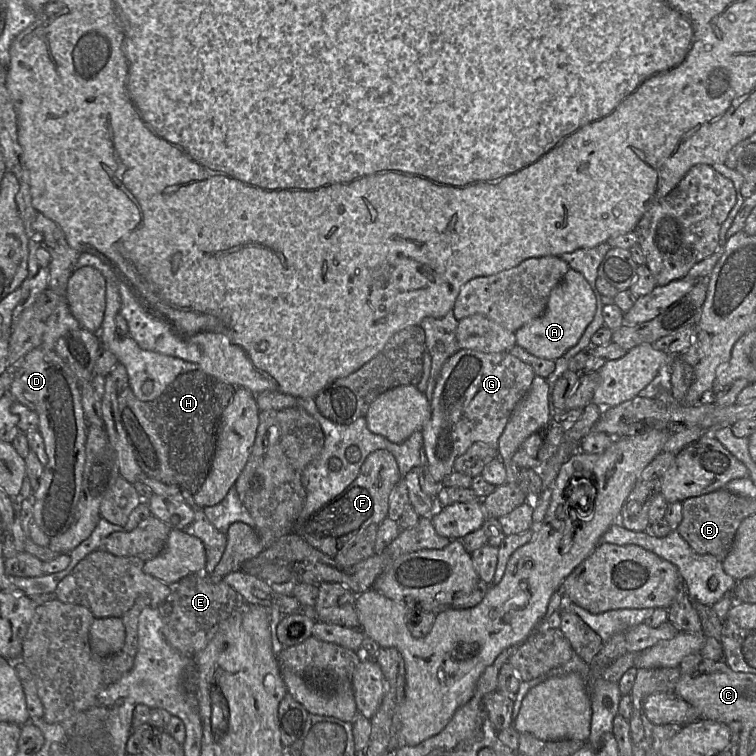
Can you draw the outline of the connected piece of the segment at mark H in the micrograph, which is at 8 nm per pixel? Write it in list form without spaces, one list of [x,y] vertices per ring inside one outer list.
[[[195,370],[179,375],[157,399],[150,402],[142,402],[138,400],[133,394],[130,386],[125,388],[123,391],[119,392],[117,400],[118,400],[121,427],[124,431],[126,439],[129,445],[131,446],[134,457],[137,463],[139,464],[139,467],[141,468],[142,472],[149,478],[155,479],[164,484],[179,486],[183,489],[186,489],[193,495],[196,494],[202,487],[203,483],[205,482],[205,479],[212,465],[218,441],[218,429],[220,425],[221,416],[225,408],[229,405],[234,395],[235,389],[236,389],[235,387],[221,382],[216,378],[205,374],[201,370]]]

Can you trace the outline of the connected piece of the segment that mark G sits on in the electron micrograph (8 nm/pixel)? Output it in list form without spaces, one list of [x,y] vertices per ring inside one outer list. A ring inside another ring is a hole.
[[[460,349],[444,363],[430,401],[431,419],[421,430],[427,466],[437,483],[441,485],[441,482],[454,471],[455,460],[474,443],[481,442],[498,447],[499,438],[514,408],[530,390],[534,377],[532,367],[509,352],[491,354]]]

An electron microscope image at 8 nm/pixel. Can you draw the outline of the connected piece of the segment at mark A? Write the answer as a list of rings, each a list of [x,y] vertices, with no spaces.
[[[570,268],[561,283],[551,291],[545,312],[515,332],[516,345],[536,357],[555,361],[578,343],[585,329],[592,322],[596,308],[596,297],[590,284],[580,272]]]

